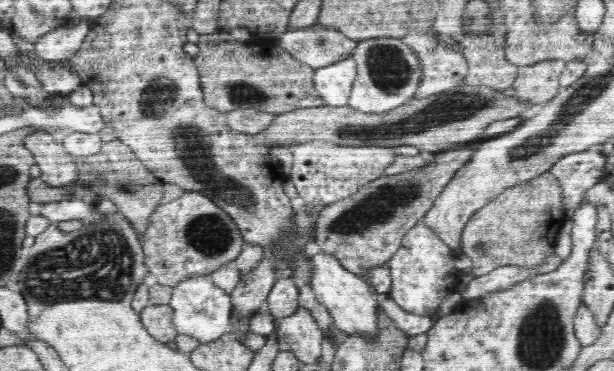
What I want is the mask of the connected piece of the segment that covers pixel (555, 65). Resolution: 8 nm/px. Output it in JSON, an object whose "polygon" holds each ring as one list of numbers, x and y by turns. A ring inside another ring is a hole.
{"polygon":[[543,60,536,64,520,67,516,80,512,84,515,89,514,97,518,97,520,101,530,101,530,106,552,100,562,90,559,86,559,76,562,74,566,63,564,60]]}

